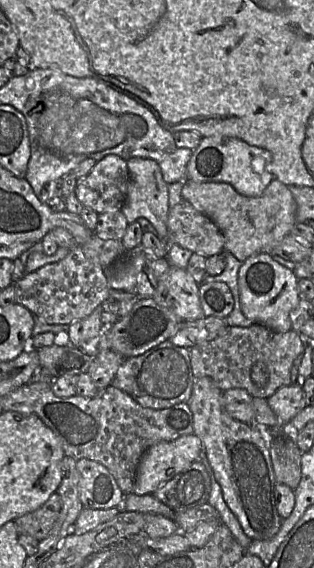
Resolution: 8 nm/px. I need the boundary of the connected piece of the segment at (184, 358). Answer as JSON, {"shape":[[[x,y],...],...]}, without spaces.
{"shape":[[[165,341],[140,356],[127,358],[117,370],[111,386],[127,393],[144,408],[162,410],[180,403],[188,404],[195,380],[190,350]]]}

